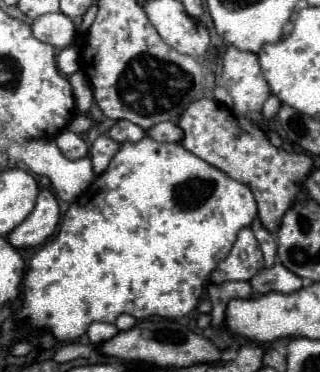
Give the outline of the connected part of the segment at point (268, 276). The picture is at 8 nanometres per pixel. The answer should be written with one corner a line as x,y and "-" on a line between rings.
273,264
271,268
263,268
259,270
251,280
249,280
253,292
257,294
267,294
271,290
275,292
295,292
303,286
303,280
299,276
295,276
293,272
289,272
287,268
283,268
283,264

